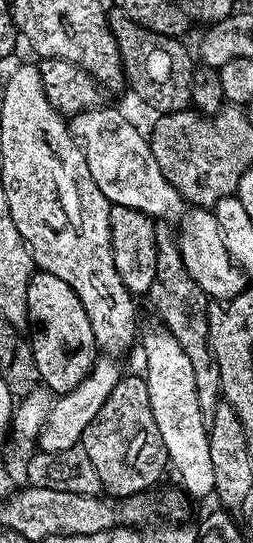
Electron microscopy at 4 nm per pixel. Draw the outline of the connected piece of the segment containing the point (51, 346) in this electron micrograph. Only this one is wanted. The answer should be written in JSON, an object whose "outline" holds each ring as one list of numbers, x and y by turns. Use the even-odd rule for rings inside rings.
{"outline":[[37,270,27,286,27,306,29,324,37,331,31,336,31,343,35,366,41,375,40,383,53,394,75,390,79,382,89,377,99,355,97,339,91,330,91,318,87,318,87,310,83,310,79,294,75,294,75,290,71,290,63,278]]}

